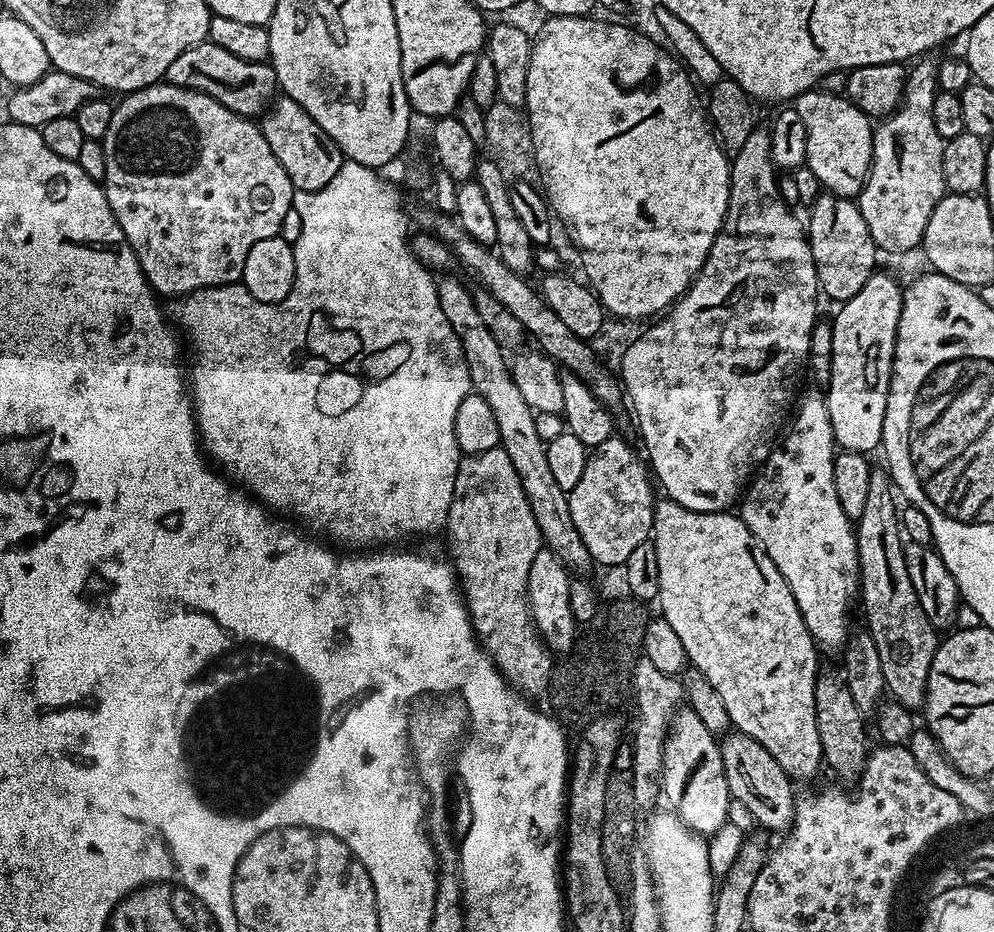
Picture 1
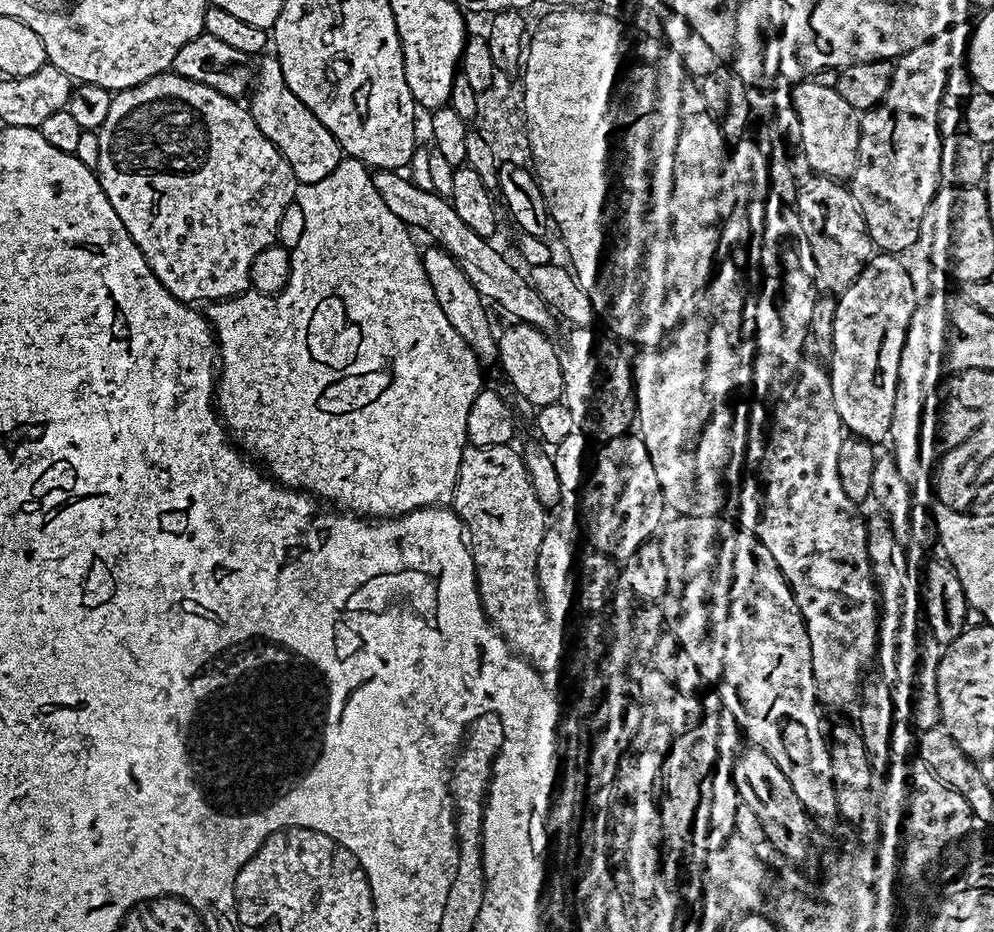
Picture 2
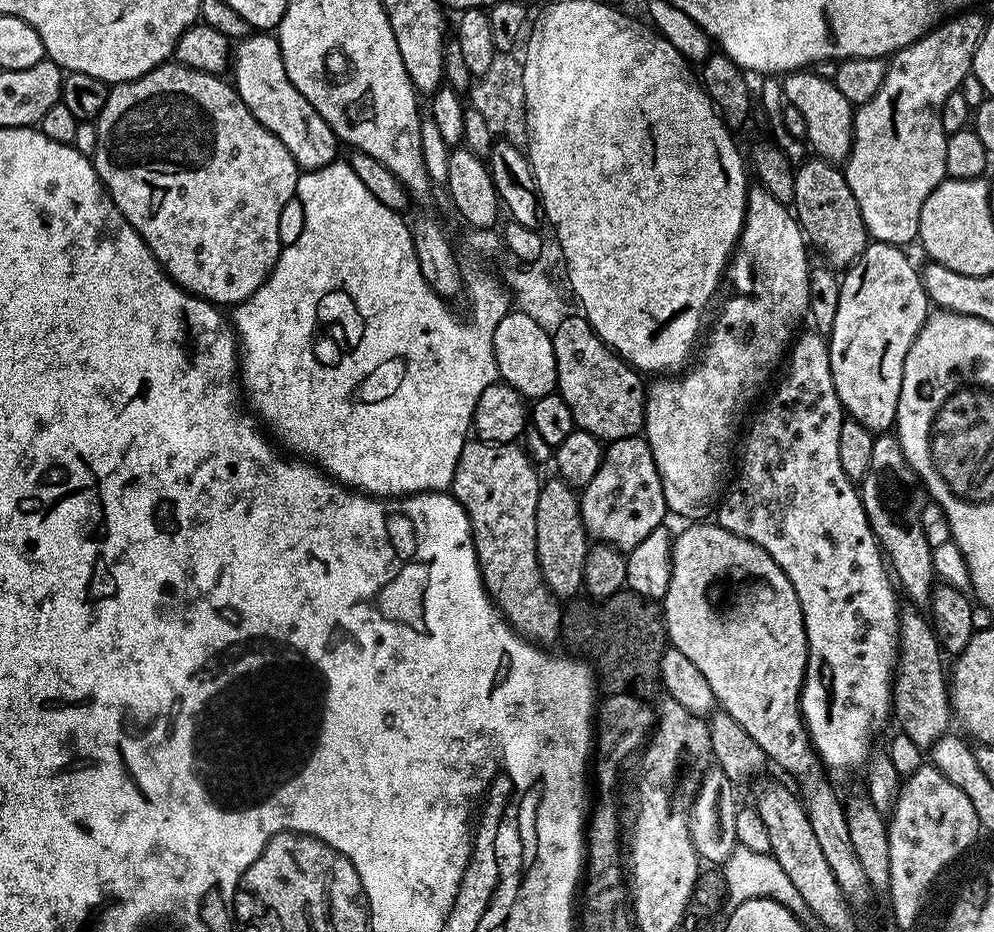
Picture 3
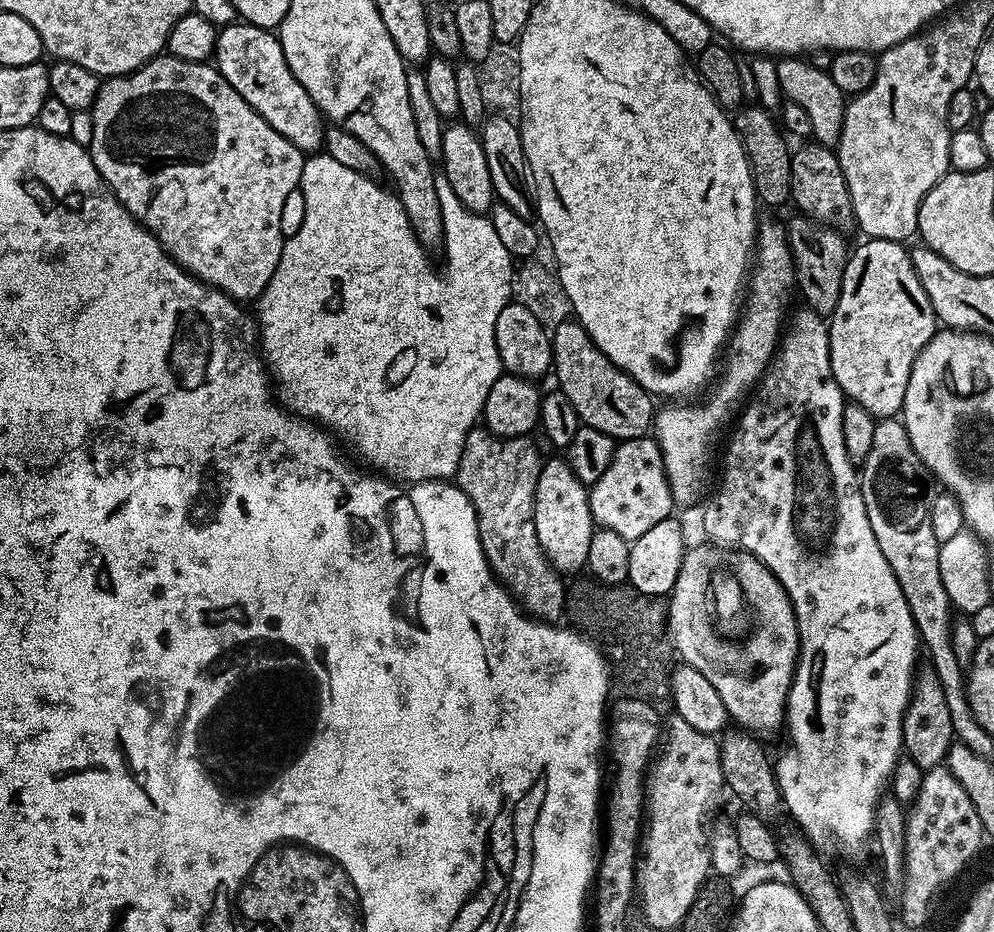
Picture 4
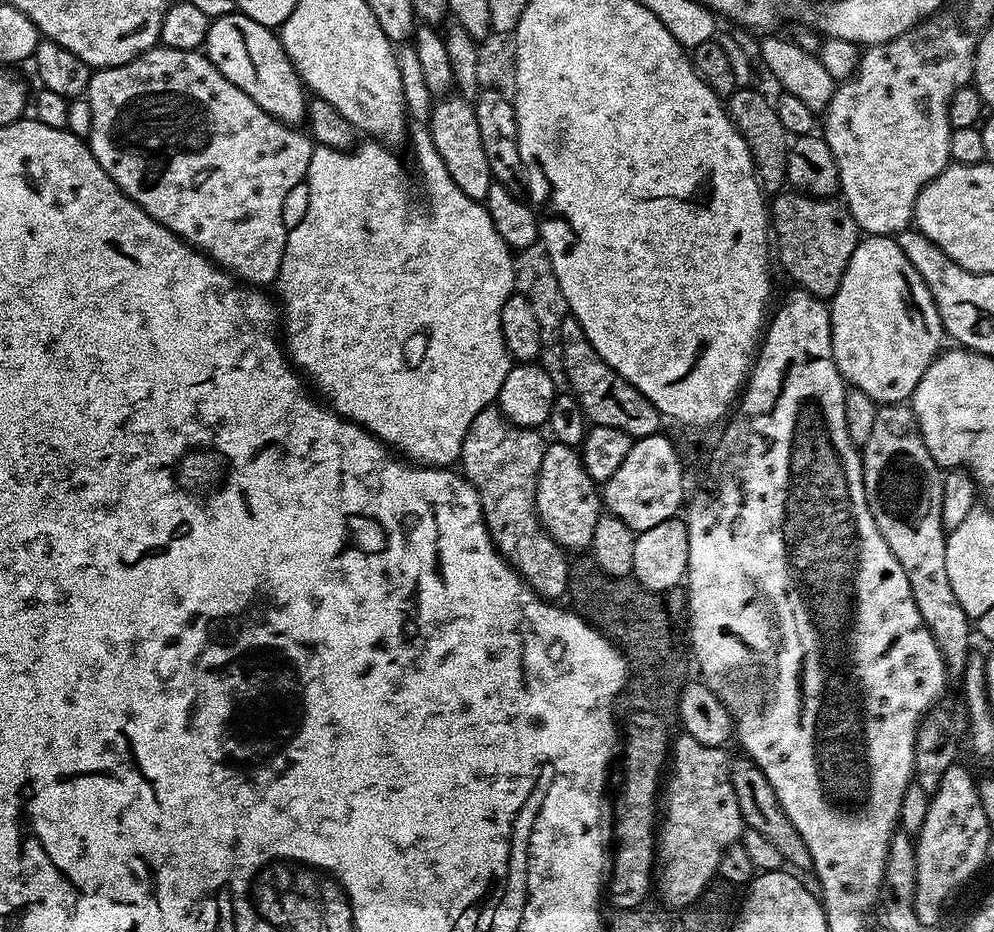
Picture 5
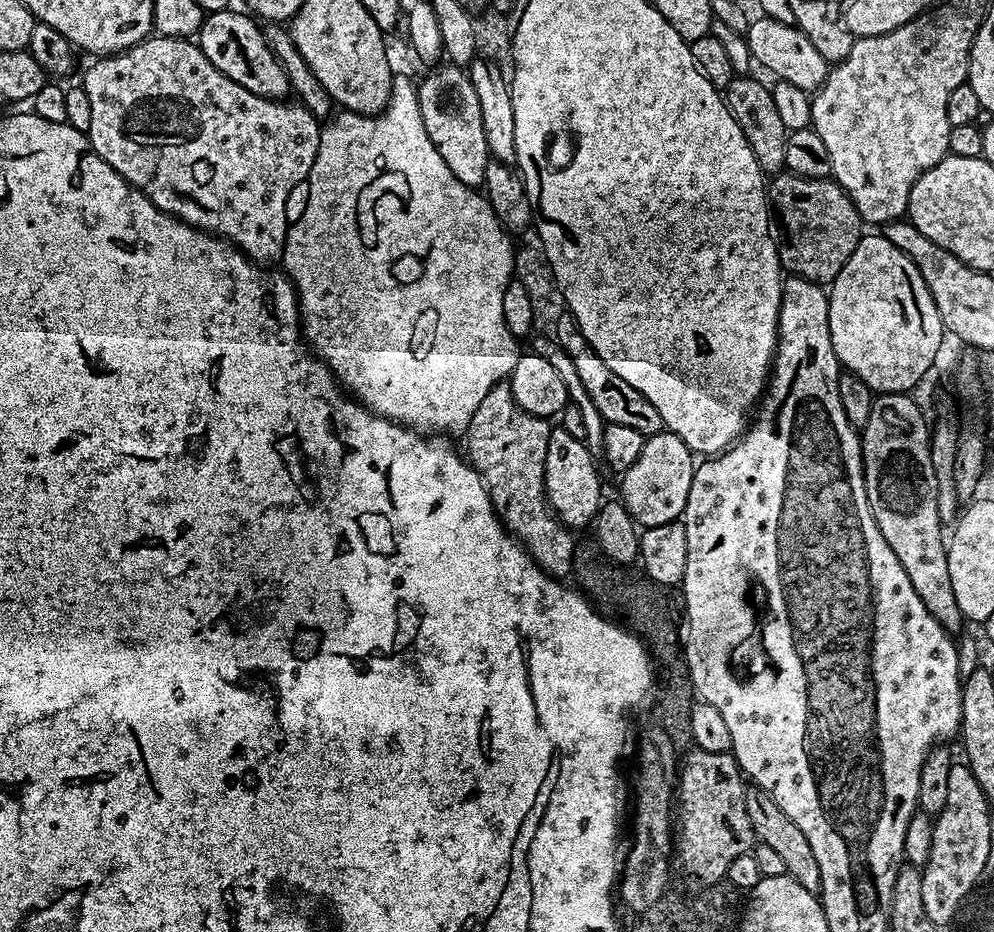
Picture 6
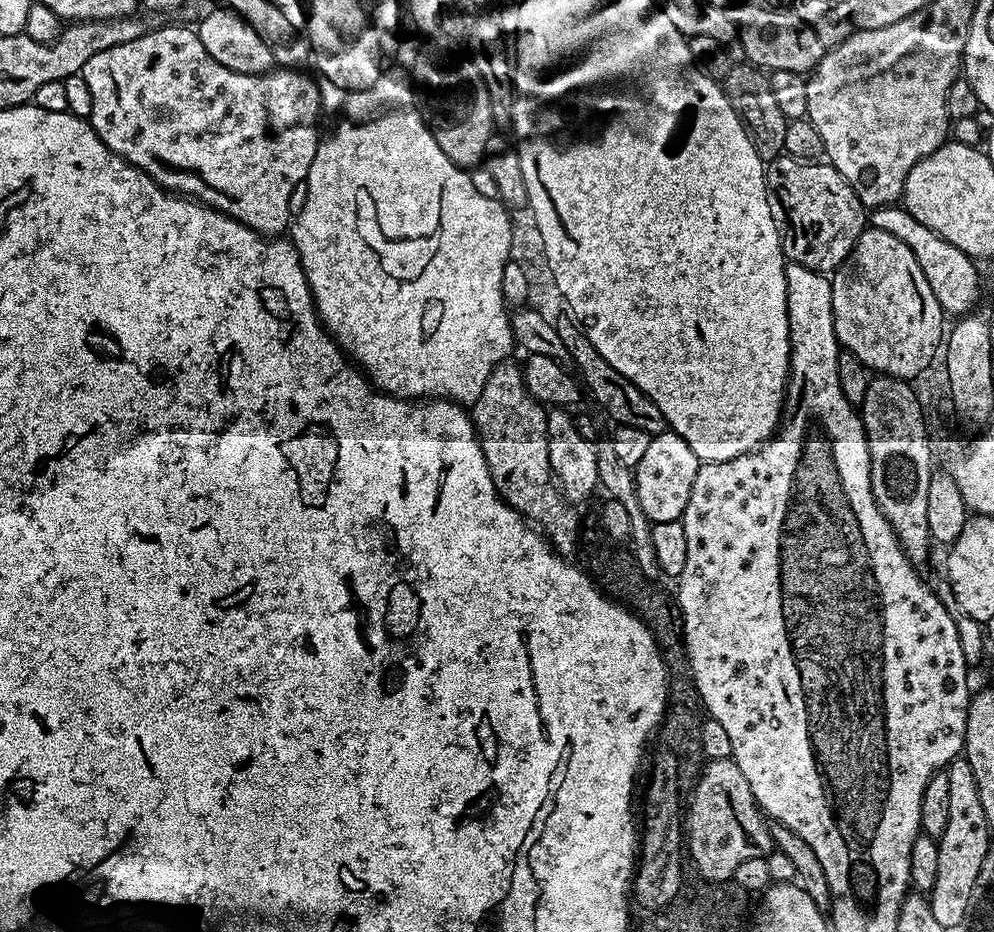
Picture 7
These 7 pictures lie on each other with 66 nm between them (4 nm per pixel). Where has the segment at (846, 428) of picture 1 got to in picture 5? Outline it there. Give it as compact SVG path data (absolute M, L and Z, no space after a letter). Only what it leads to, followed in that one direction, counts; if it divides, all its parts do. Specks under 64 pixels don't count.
M865 235L861 239L860 243L856 245L850 262L846 266L846 274L842 274L842 282L838 286L838 290L830 297L830 311L832 313L832 353L834 354L834 362L845 381L851 387L862 390L865 394L870 394L870 398L878 406L882 404L903 404L911 401L912 392L918 386L922 374L926 374L926 370L941 351L942 345L940 345L940 339L945 339L946 333L940 321L936 303L926 286L926 282L922 282L918 270L914 270L914 266L910 266L906 254L902 254L902 250L896 244L893 237Z

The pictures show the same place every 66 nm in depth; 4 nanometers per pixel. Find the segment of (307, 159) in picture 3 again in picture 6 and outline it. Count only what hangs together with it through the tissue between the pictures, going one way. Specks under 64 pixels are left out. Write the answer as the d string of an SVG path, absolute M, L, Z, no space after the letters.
M232 11L210 12L205 15L198 33L198 43L206 58L217 70L226 74L226 78L238 82L238 86L246 86L246 90L254 94L265 96L268 100L287 97L290 92L288 79L278 58L270 50L261 25L247 11Z

